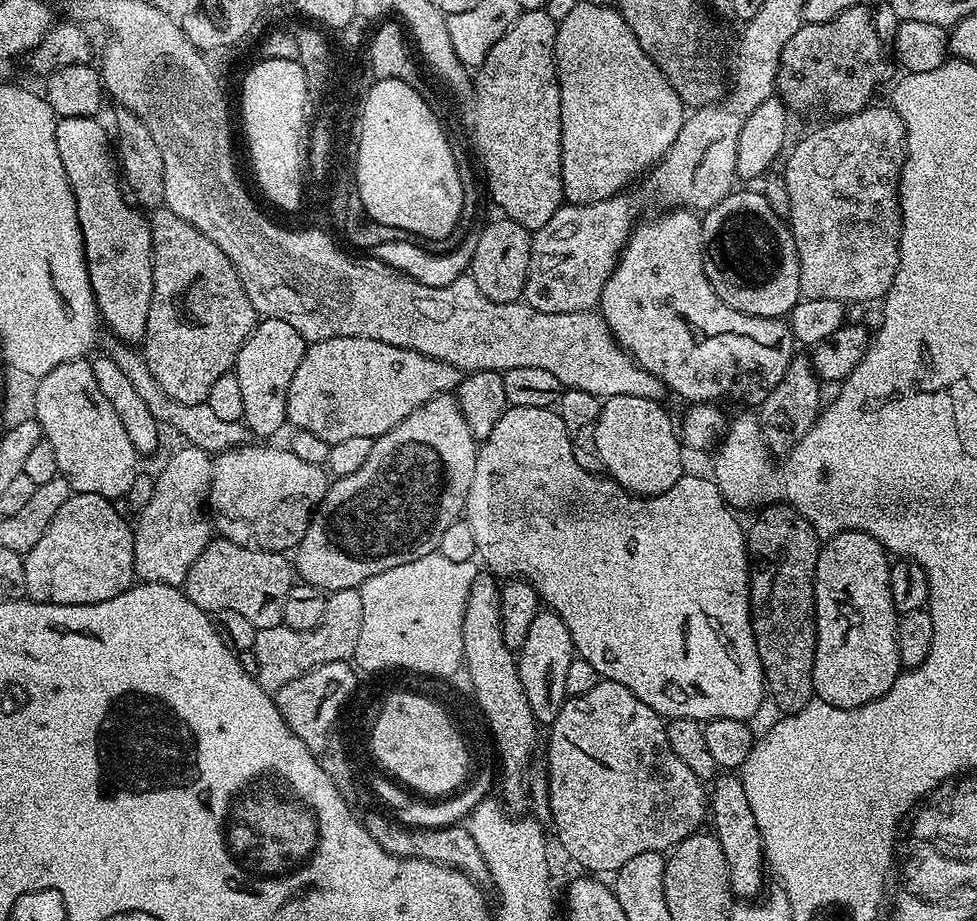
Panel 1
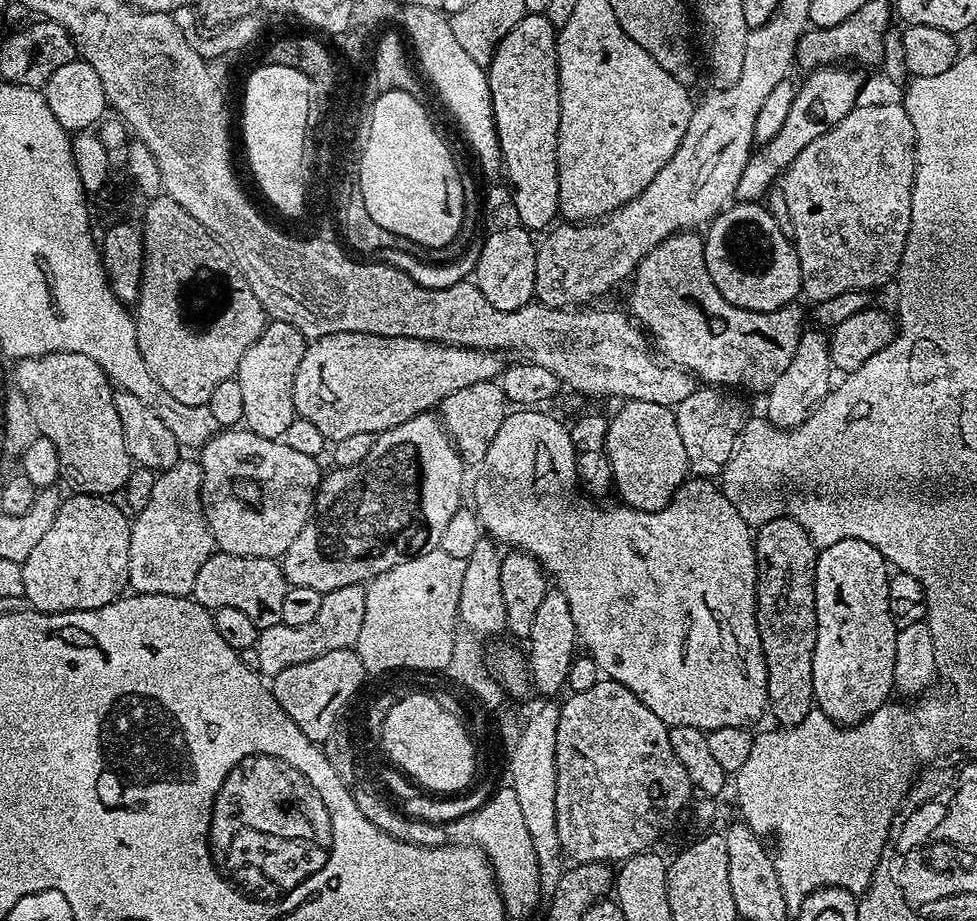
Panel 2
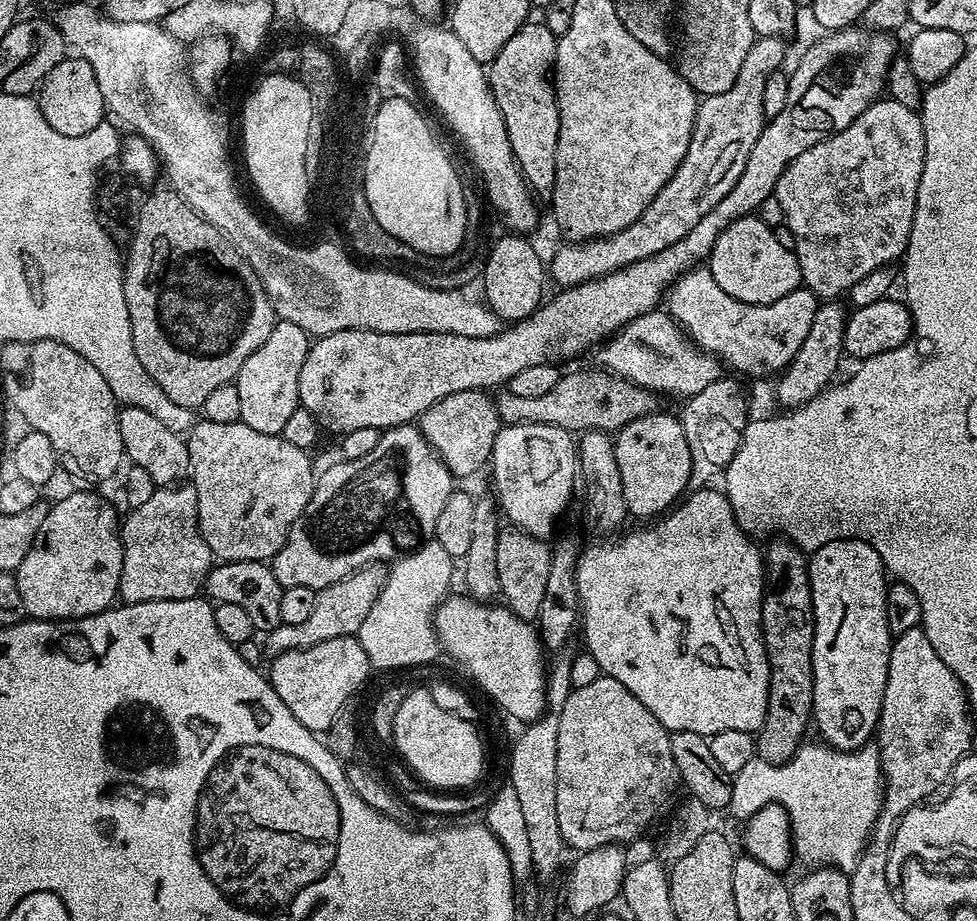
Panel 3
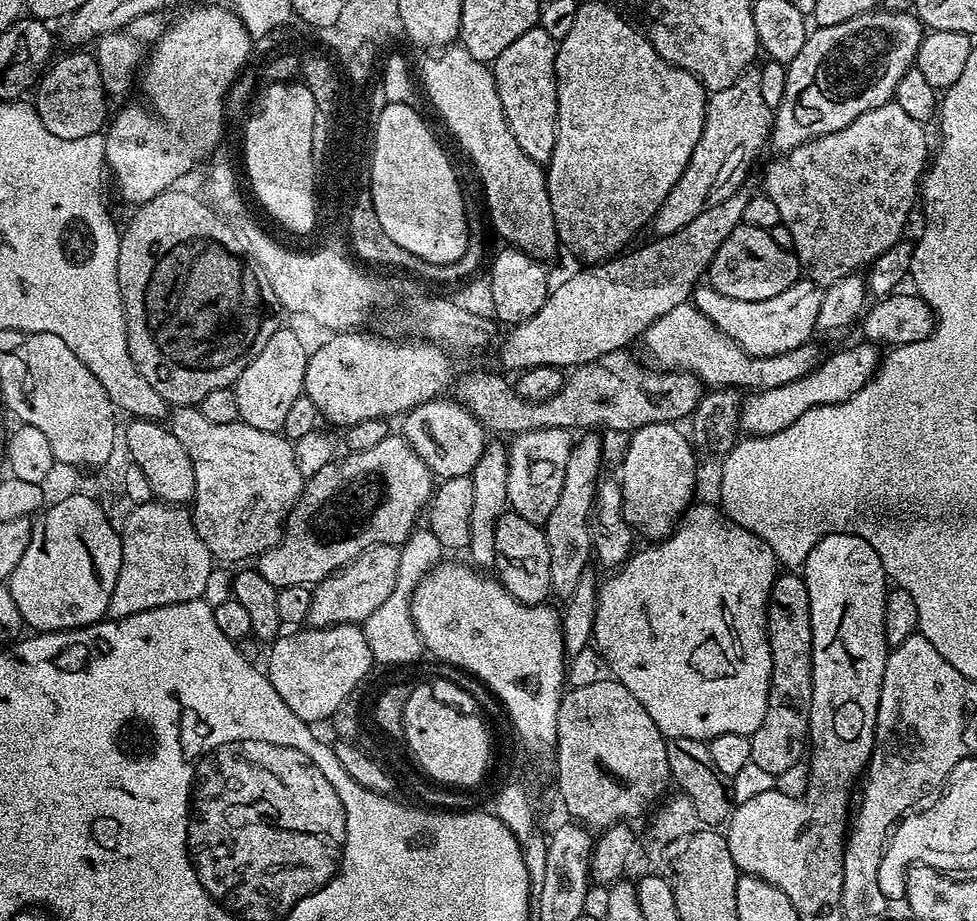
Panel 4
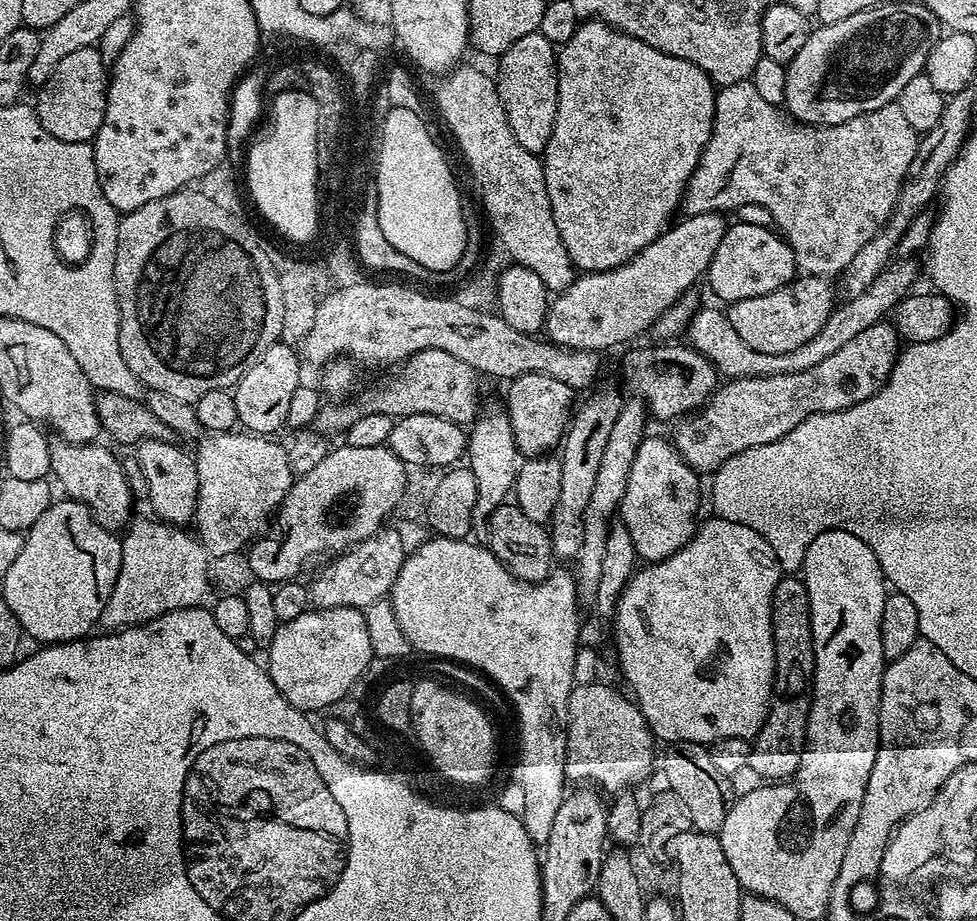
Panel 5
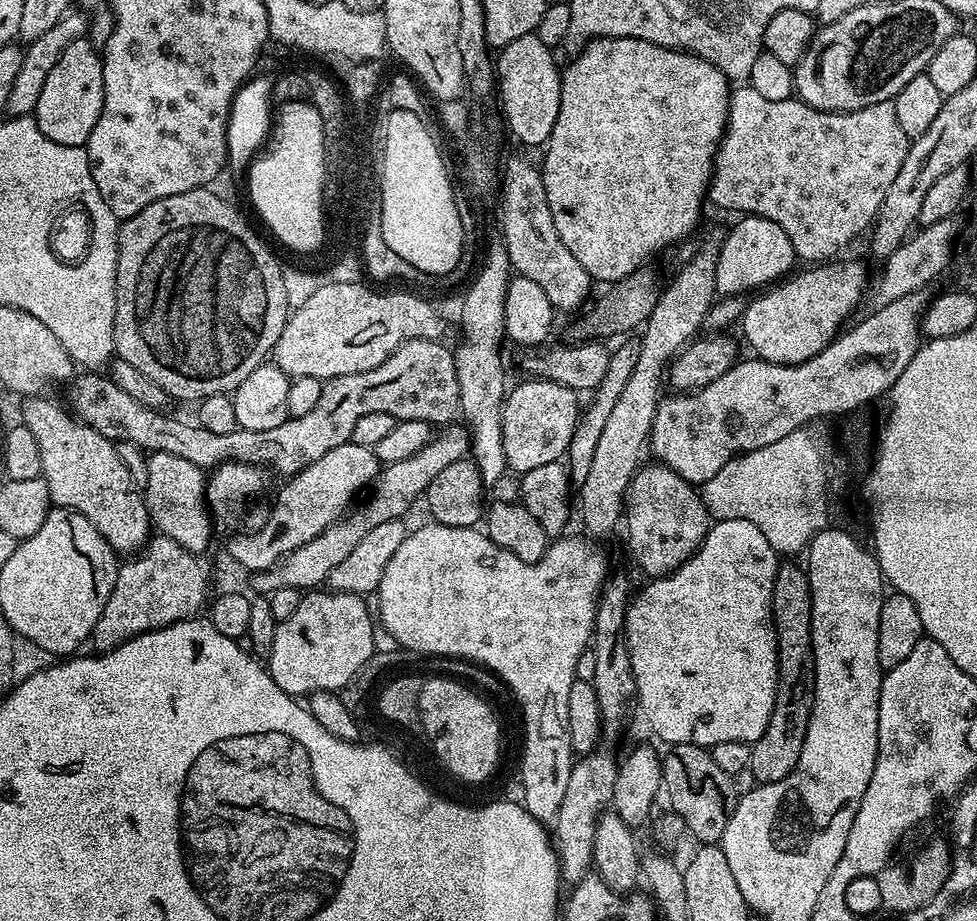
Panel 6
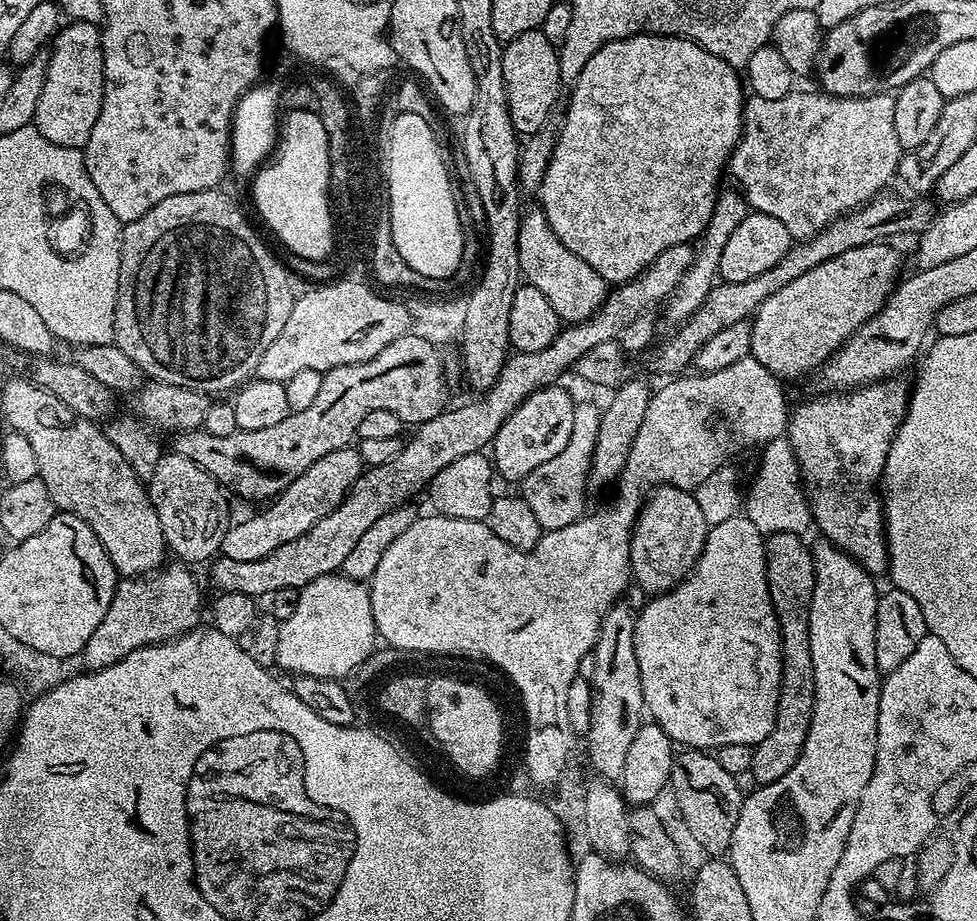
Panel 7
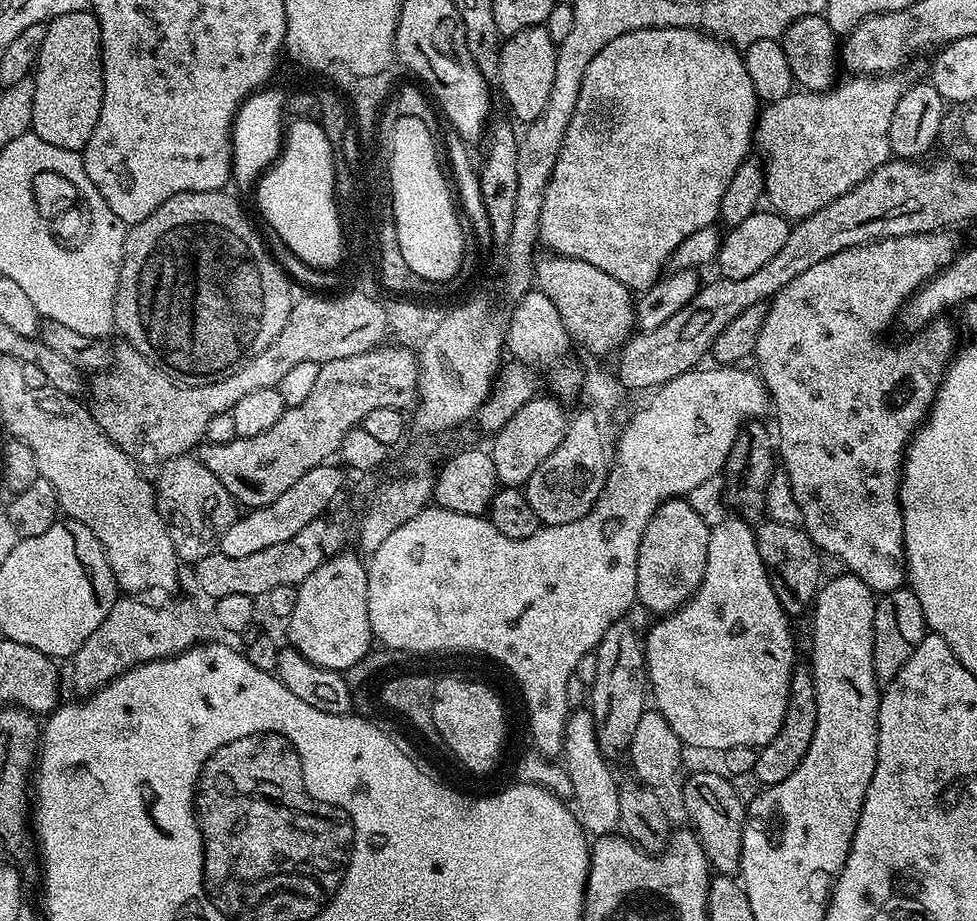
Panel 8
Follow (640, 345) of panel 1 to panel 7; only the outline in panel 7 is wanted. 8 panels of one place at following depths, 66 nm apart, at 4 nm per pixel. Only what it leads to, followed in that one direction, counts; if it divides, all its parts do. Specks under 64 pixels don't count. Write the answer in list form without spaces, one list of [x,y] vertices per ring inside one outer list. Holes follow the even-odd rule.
[[[877,242],[846,250],[846,254],[806,270],[782,290],[770,294],[750,320],[755,360],[784,382],[823,366],[871,316],[880,312],[901,279],[900,256],[888,244]]]

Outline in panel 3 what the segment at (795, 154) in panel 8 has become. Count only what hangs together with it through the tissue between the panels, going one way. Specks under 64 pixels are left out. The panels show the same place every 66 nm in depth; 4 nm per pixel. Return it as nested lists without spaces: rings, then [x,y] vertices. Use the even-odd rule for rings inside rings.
[[[753,50],[746,54],[746,62],[742,62],[742,70],[738,70],[738,82],[726,90],[726,94],[714,94],[705,96],[699,101],[696,109],[696,121],[690,138],[690,146],[686,146],[686,154],[678,166],[678,170],[658,190],[654,202],[646,206],[646,210],[636,222],[630,222],[624,230],[618,230],[618,234],[603,236],[597,240],[585,240],[583,242],[564,242],[561,248],[550,260],[550,280],[560,288],[573,288],[587,280],[593,280],[599,276],[605,276],[619,268],[630,266],[634,262],[640,262],[642,258],[650,258],[654,254],[666,250],[666,246],[674,246],[678,238],[686,238],[690,229],[706,215],[709,210],[714,210],[726,194],[730,194],[730,186],[738,182],[738,174],[742,174],[742,166],[746,166],[746,158],[750,158],[750,150],[754,142],[758,142],[760,131],[765,126],[766,117],[762,110],[762,90],[764,89],[764,77],[766,68],[760,65],[759,51]],[[881,98],[875,100],[865,112],[858,114],[858,118],[854,118],[854,122],[850,122],[850,126],[846,126],[846,130],[833,132],[822,142],[810,146],[810,150],[798,154],[798,158],[794,158],[794,162],[790,162],[785,166],[784,173],[780,175],[776,183],[774,200],[775,203],[780,203],[780,212],[784,215],[784,220],[788,223],[788,228],[792,231],[793,238],[796,239],[794,251],[798,258],[800,279],[803,287],[809,288],[821,301],[832,302],[847,294],[854,286],[854,282],[859,282],[861,278],[866,278],[866,274],[871,274],[879,268],[895,265],[903,257],[904,251],[908,249],[908,239],[910,238],[912,223],[914,222],[914,210],[916,209],[916,199],[918,198],[918,182],[922,182],[925,158],[926,138],[924,137],[924,127],[920,121],[919,111],[915,108],[902,106],[902,102],[897,100]]]

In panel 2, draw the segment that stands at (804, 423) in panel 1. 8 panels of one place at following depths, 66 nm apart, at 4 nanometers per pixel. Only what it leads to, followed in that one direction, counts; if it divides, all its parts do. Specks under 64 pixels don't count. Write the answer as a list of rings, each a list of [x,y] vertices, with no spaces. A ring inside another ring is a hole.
[[[806,330],[800,335],[798,350],[794,350],[794,358],[790,358],[790,366],[782,370],[778,382],[774,382],[774,386],[770,386],[767,390],[766,419],[775,428],[797,428],[824,401],[826,394],[834,387],[834,379],[832,380],[834,369],[828,349],[829,337],[823,331],[815,331]]]

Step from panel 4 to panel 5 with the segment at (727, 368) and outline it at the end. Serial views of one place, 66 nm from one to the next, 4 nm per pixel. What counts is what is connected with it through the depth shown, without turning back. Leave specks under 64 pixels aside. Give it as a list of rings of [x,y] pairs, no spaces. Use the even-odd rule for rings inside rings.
[[[897,259],[862,290],[862,294],[851,296],[846,300],[846,304],[833,307],[830,318],[826,318],[826,326],[810,338],[810,342],[802,342],[795,350],[790,350],[786,354],[762,354],[754,350],[754,346],[746,346],[742,338],[738,338],[738,330],[728,321],[727,315],[716,308],[701,307],[696,315],[686,326],[687,343],[691,347],[697,348],[716,368],[721,377],[737,380],[738,378],[750,378],[751,376],[769,376],[770,374],[794,374],[798,370],[808,370],[810,366],[818,366],[818,362],[830,358],[830,354],[835,354],[837,350],[842,350],[846,342],[854,342],[862,330],[870,330],[870,326],[881,323],[884,316],[893,311],[896,305],[913,291],[912,283],[916,280],[915,259]]]

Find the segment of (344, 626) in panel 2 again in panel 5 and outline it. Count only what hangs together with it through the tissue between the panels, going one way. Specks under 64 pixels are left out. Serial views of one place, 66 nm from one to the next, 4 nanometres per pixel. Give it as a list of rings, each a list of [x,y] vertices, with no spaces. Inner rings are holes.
[[[385,526],[375,532],[370,538],[358,542],[353,548],[339,553],[329,559],[328,564],[313,580],[310,580],[310,600],[316,608],[358,608],[367,610],[371,604],[379,604],[391,593],[398,570],[404,565],[406,549],[402,546],[402,538],[395,527]]]

